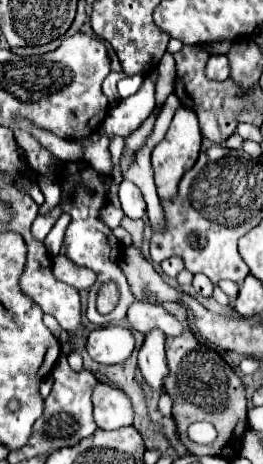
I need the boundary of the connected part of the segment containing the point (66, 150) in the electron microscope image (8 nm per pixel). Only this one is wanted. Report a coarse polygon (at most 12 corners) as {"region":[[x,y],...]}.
{"region":[[33,128],[33,136],[59,160],[83,160],[83,146]]}

